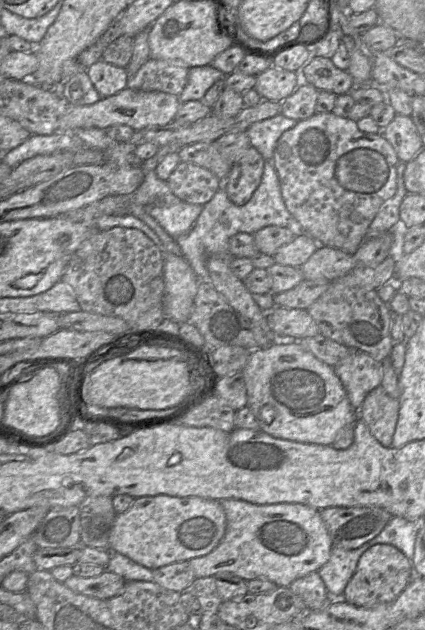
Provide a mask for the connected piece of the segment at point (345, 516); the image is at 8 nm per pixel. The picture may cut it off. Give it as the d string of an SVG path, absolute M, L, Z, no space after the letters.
M377 506L330 507L318 510L333 546L351 550L375 538L392 515Z

